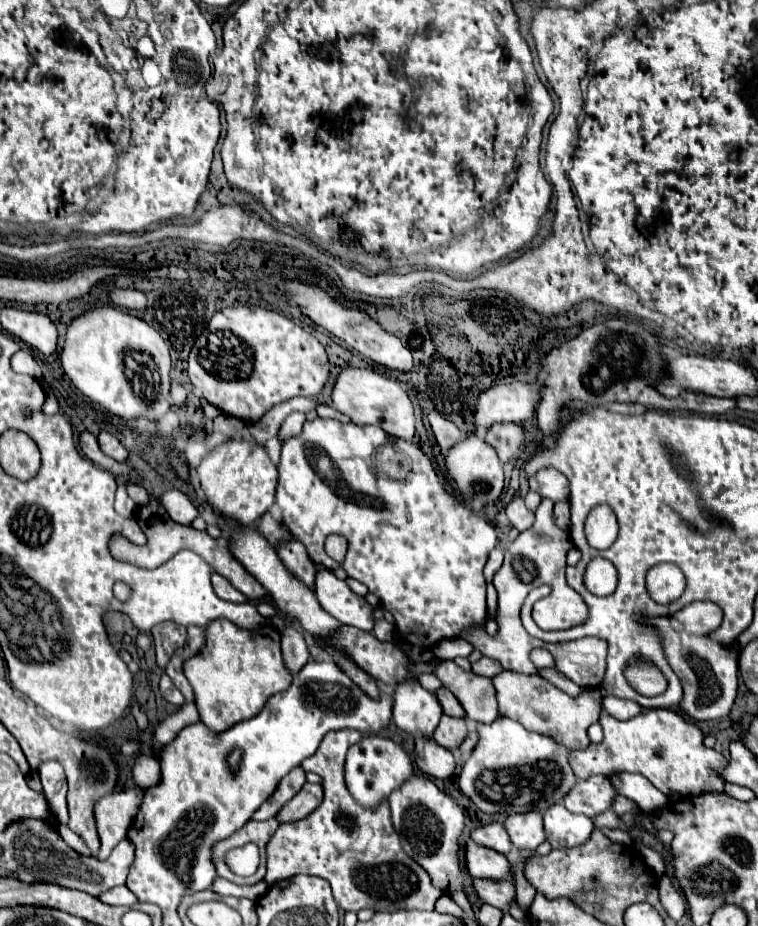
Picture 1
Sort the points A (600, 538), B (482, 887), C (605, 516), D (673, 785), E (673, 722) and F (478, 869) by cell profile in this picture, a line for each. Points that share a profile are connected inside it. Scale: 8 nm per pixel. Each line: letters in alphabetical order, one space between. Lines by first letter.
A C
B
D E
F

